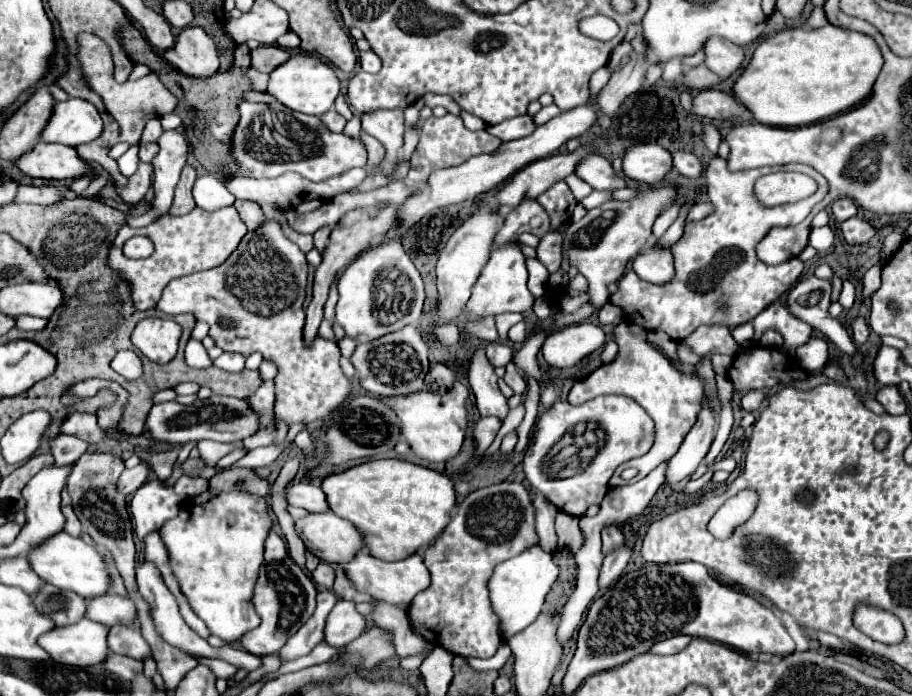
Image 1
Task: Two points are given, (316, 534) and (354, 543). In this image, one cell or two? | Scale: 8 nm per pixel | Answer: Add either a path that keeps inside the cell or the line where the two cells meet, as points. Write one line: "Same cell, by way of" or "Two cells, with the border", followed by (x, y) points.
Same cell, by way of (327, 538)

